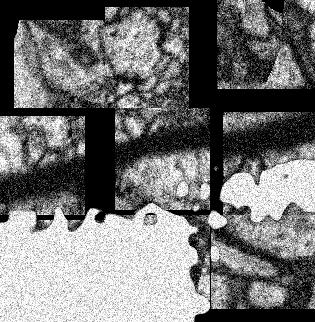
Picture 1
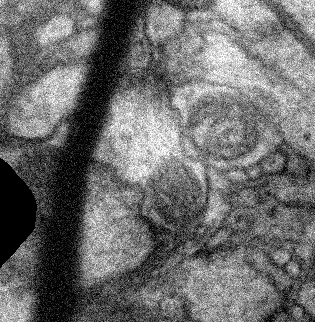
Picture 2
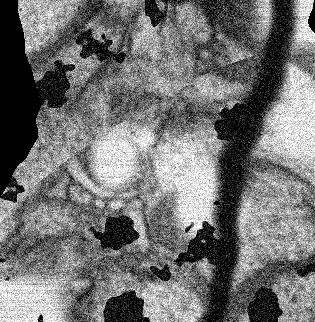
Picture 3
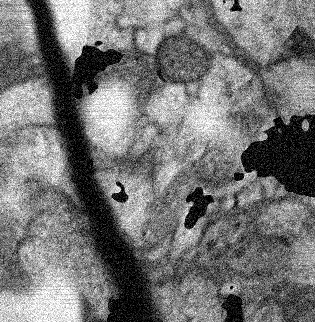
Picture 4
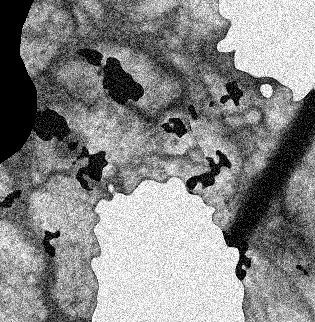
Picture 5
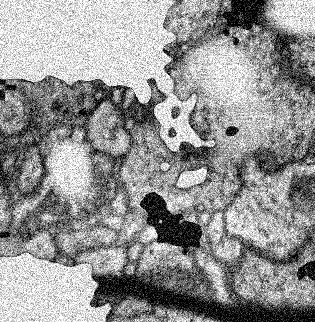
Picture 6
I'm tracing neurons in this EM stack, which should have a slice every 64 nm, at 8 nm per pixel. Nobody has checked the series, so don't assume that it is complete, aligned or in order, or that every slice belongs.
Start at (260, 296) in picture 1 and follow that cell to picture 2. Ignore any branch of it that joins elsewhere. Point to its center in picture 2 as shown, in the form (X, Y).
(55, 29)

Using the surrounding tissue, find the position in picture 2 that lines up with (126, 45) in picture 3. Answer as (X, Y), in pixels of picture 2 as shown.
(252, 58)

